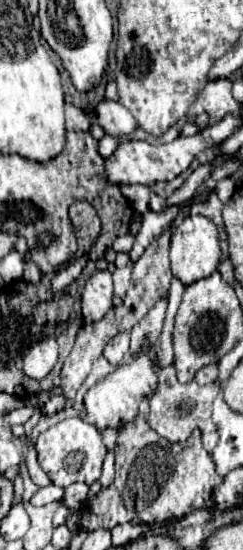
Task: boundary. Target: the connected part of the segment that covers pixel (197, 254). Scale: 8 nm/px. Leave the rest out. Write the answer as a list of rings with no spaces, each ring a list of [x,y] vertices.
[[[186,216],[182,220],[182,224],[176,228],[176,232],[172,234],[172,242],[170,242],[170,266],[172,266],[172,274],[184,284],[190,286],[206,276],[210,276],[218,262],[220,262],[220,244],[218,244],[218,230],[216,226],[204,218],[204,216]]]

